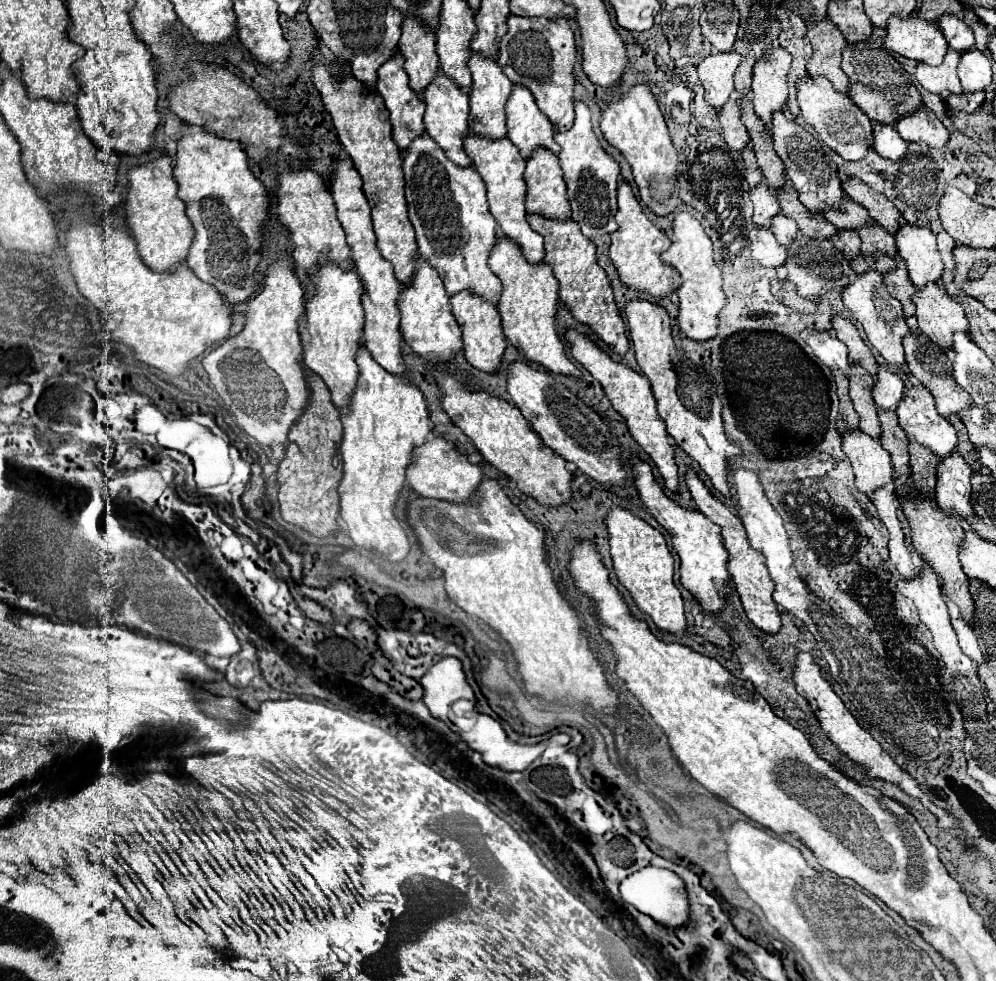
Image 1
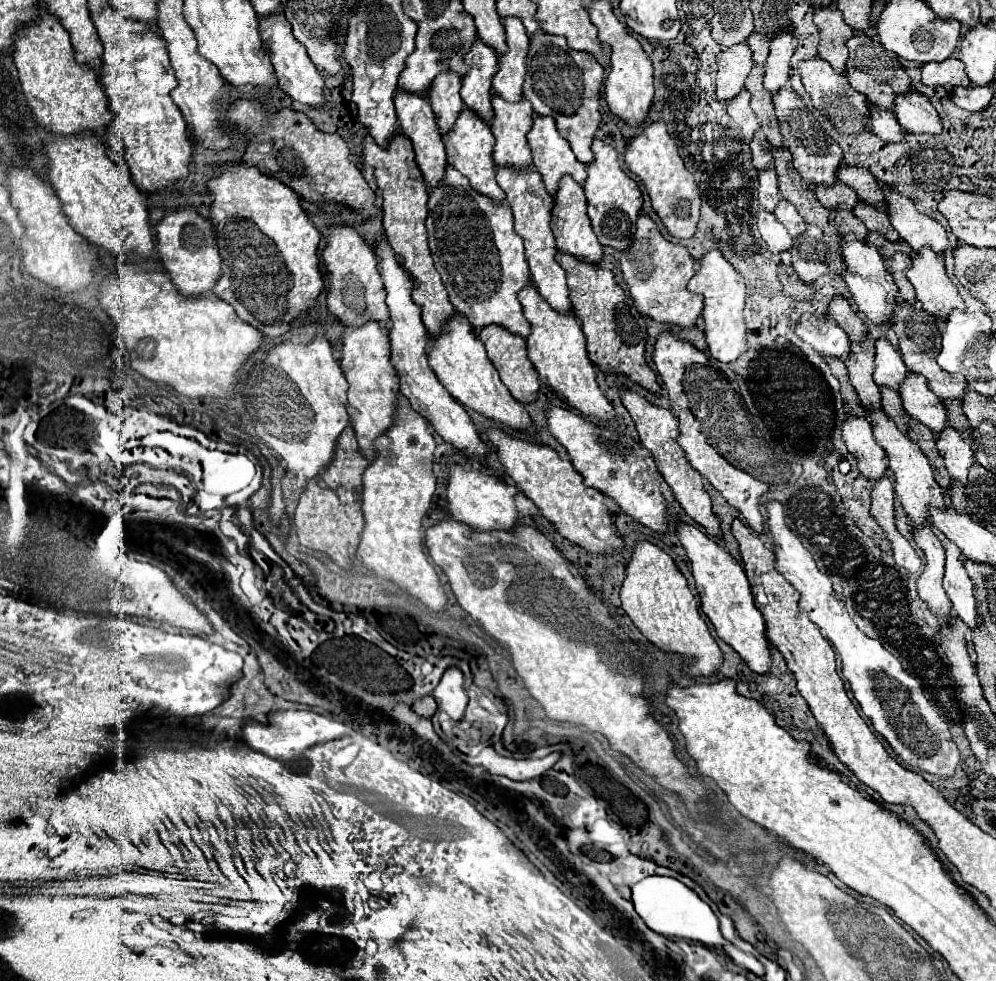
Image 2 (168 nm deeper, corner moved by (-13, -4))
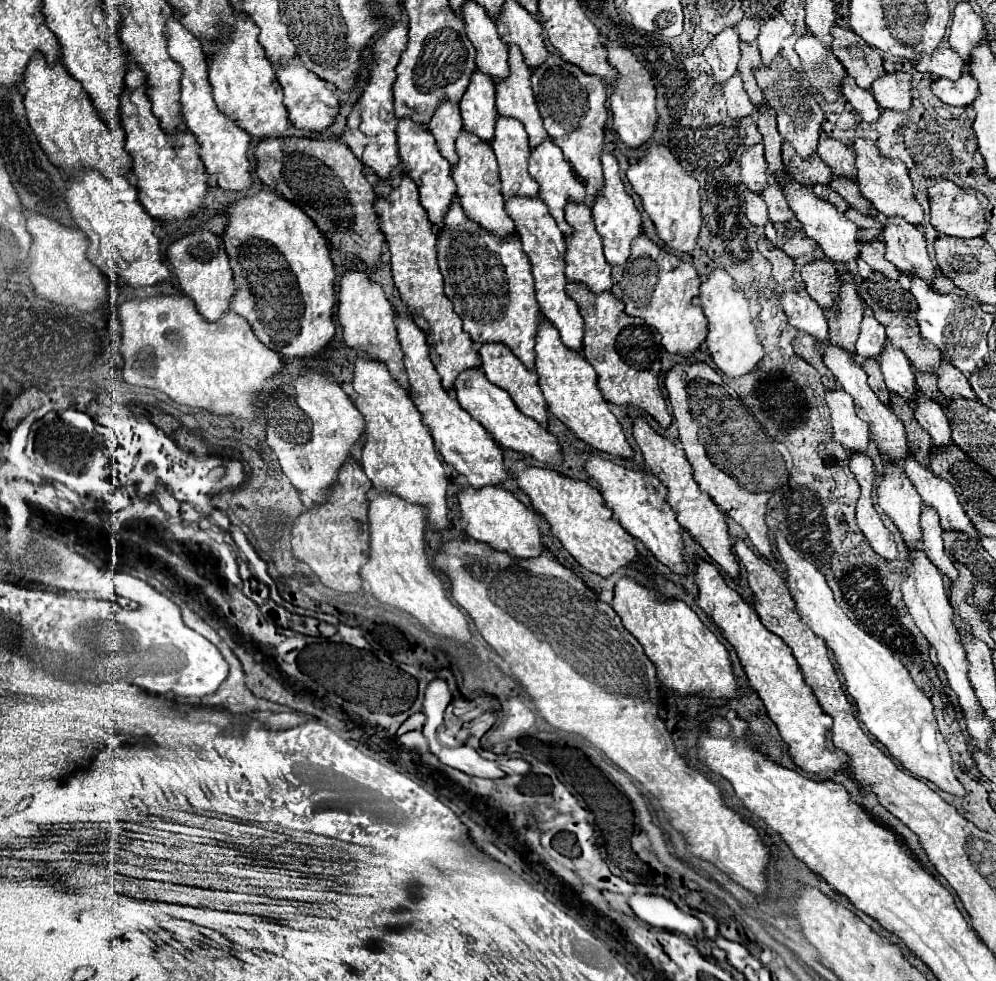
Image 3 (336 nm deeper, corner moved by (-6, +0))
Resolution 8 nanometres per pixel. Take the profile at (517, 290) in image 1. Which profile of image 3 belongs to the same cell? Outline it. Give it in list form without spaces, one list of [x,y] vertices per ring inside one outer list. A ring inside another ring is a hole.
[[[542,318],[538,324],[534,350],[536,350],[536,372],[540,376],[540,388],[544,392],[550,412],[558,420],[562,420],[576,434],[576,438],[584,440],[592,448],[602,450],[610,456],[632,458],[632,448],[626,442],[622,426],[616,420],[616,416],[610,412],[606,400],[602,398],[596,386],[594,368],[586,362],[586,358],[580,352],[574,352],[574,350],[570,352],[570,348],[562,344],[558,330],[546,318]]]

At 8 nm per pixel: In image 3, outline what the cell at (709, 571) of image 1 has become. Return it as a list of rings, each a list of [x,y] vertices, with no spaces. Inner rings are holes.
[[[692,556],[692,564],[696,568],[694,576],[698,586],[696,604],[708,614],[708,618],[720,628],[722,636],[734,646],[740,664],[750,680],[750,686],[758,692],[768,710],[768,716],[778,726],[784,742],[790,746],[792,760],[812,774],[822,770],[846,772],[848,758],[832,744],[832,718],[824,714],[818,706],[812,688],[804,682],[790,648],[760,622],[756,610],[748,602],[744,602],[744,598],[734,588],[726,584],[726,578],[714,564],[706,562],[700,556]]]

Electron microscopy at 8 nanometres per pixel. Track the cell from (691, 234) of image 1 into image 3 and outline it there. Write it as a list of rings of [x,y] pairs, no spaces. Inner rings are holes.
[[[714,268],[708,276],[702,278],[698,298],[694,298],[698,306],[702,306],[704,316],[708,318],[708,336],[706,346],[714,364],[728,376],[736,378],[756,368],[762,358],[762,346],[756,338],[756,330],[752,326],[752,318],[748,312],[748,300],[736,286],[734,278],[724,268]]]

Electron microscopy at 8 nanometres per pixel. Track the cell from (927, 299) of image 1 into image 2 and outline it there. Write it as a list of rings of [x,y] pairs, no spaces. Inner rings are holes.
[[[921,248],[921,252],[913,254],[907,280],[913,284],[923,310],[931,316],[947,316],[951,310],[965,310],[963,298],[945,274],[943,260],[931,248]]]

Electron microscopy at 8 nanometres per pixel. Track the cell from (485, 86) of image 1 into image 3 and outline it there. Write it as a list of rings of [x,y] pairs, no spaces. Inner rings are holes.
[[[500,116],[496,118],[496,134],[492,140],[492,150],[500,166],[500,182],[504,198],[512,196],[536,196],[538,184],[528,174],[526,156],[530,154],[530,144],[522,122]]]

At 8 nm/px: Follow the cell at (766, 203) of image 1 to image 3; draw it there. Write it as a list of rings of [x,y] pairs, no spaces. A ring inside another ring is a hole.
[[[758,144],[750,150],[744,152],[740,158],[740,174],[748,190],[762,194],[762,190],[768,186],[768,176],[766,176],[766,160],[764,160],[764,146]]]

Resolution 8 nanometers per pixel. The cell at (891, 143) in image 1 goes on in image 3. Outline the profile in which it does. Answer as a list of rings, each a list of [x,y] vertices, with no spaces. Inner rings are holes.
[[[846,76],[846,84],[842,84],[842,94],[856,108],[856,112],[862,116],[862,120],[866,120],[870,124],[878,122],[880,108],[878,108],[878,102],[874,100],[872,92],[866,92],[866,90],[858,88],[856,82],[850,76]]]

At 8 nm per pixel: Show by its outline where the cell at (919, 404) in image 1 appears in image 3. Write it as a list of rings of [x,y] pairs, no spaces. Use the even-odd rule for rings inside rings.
[[[886,344],[882,356],[880,356],[880,368],[886,380],[886,386],[890,392],[902,396],[908,402],[914,402],[918,396],[918,386],[914,378],[914,368],[906,354],[900,348],[894,348],[892,344]]]

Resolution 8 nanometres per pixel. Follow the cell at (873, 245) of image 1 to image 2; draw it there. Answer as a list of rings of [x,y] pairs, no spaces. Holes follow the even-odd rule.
[[[863,200],[857,202],[857,206],[853,208],[853,212],[855,212],[855,216],[859,220],[865,222],[867,230],[875,230],[875,232],[883,234],[885,238],[889,238],[891,242],[897,242],[899,240],[899,234],[893,230],[887,212],[881,212],[881,210],[877,210],[875,206],[871,206],[871,204],[863,202]]]

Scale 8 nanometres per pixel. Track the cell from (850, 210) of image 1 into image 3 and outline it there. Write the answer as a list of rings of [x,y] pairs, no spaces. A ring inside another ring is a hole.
[[[784,144],[782,160],[790,176],[806,188],[814,188],[816,184],[832,182],[832,170],[816,154],[810,156],[810,160],[802,160],[798,154],[794,154],[792,148],[788,148],[788,144]]]

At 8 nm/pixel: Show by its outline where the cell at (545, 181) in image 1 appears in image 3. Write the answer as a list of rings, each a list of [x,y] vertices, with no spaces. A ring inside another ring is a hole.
[[[574,200],[566,202],[566,222],[572,226],[572,234],[564,236],[566,242],[566,256],[564,256],[564,266],[566,266],[566,276],[568,280],[578,280],[586,284],[594,292],[604,292],[612,288],[612,278],[610,278],[610,264],[604,258],[602,252],[602,240],[594,228],[594,222],[590,220],[590,206],[588,204],[578,204]]]

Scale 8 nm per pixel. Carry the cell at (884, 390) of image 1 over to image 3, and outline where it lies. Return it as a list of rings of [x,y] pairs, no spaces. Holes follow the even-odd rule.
[[[866,308],[866,314],[864,314],[864,320],[862,320],[862,326],[860,326],[860,336],[858,336],[858,342],[856,342],[856,354],[866,360],[866,358],[872,358],[872,360],[878,360],[884,346],[886,346],[886,334],[884,334],[884,328],[882,324],[870,316],[872,312]]]

